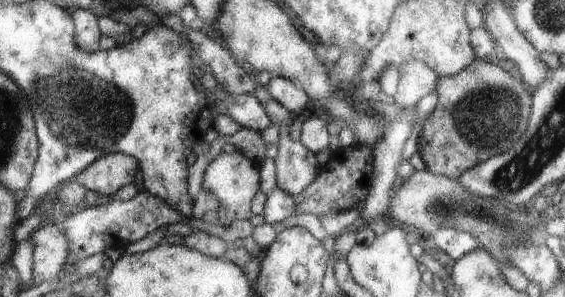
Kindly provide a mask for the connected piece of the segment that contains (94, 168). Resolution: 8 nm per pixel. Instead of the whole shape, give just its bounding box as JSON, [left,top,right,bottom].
[75,153,137,198]

